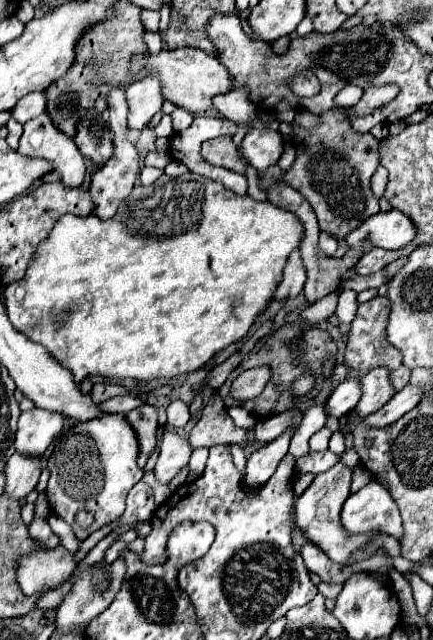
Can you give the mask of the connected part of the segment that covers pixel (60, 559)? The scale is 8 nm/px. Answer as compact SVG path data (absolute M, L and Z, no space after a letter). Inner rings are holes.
M115 522L93 532L87 540L81 542L81 548L77 554L71 554L63 546L57 546L51 552L39 550L39 552L33 552L29 556L23 556L23 560L19 558L17 580L19 580L21 590L27 596L31 596L31 594L41 592L43 588L57 588L61 582L65 582L71 576L71 572L75 570L75 564L79 560L83 560L85 554L101 538L105 538L113 528L115 528Z

